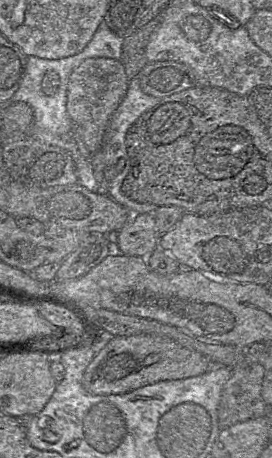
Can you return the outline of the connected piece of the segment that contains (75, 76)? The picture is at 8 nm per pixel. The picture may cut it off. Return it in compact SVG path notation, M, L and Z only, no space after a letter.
M87 58L72 71L67 89L67 112L74 125L79 126L79 136L91 154L102 147L105 132L127 93L129 82L124 64L117 59Z

